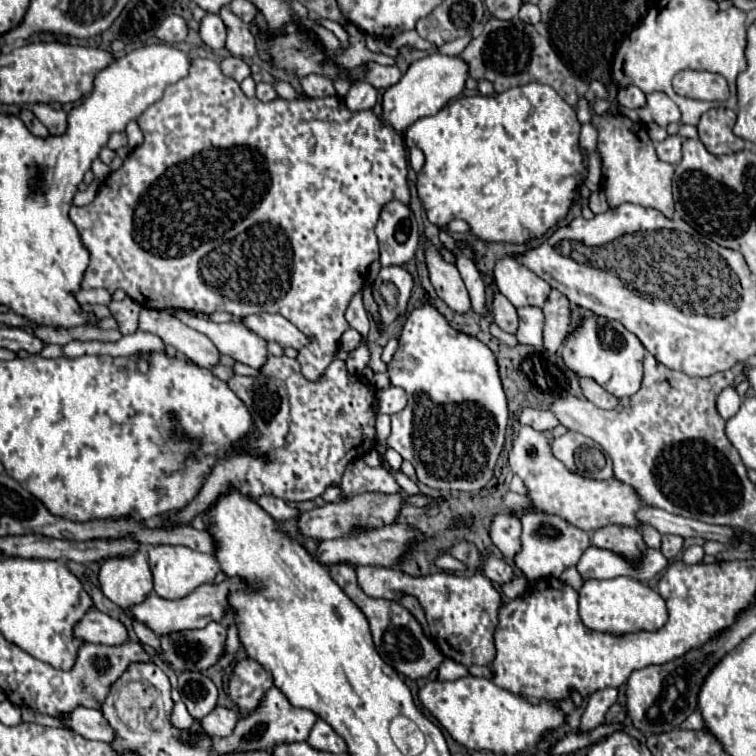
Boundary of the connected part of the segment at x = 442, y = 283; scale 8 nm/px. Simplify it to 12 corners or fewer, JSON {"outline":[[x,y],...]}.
{"outline":[[437,246],[425,250],[429,280],[437,296],[457,314],[471,300],[457,266]]}

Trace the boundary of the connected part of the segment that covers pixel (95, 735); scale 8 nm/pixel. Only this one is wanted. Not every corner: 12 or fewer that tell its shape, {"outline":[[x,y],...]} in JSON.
{"outline":[[77,706],[57,718],[89,740],[111,742],[113,730],[99,710]]}

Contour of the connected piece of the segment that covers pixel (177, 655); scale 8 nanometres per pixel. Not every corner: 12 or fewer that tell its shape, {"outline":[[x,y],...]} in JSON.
{"outline":[[209,622],[203,630],[161,636],[143,650],[175,674],[205,672],[225,656],[227,628]]}

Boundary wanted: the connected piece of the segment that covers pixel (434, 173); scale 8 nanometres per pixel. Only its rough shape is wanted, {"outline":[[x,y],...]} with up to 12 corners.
{"outline":[[537,82],[407,128],[429,222],[523,244],[577,202],[575,110]]}

